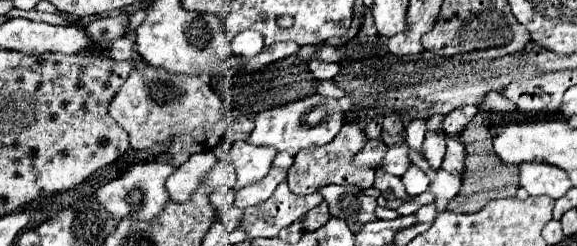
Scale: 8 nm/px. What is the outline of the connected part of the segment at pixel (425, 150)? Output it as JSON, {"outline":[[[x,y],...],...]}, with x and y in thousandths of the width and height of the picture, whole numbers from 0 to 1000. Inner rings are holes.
{"outline":[[[742,533],[738,557],[735,557],[735,589],[731,589],[731,630],[735,646],[742,654],[742,671],[749,687],[759,687],[766,671],[766,638],[769,638],[769,614],[773,614],[773,581],[769,581],[769,557],[752,541],[752,533]]]}

